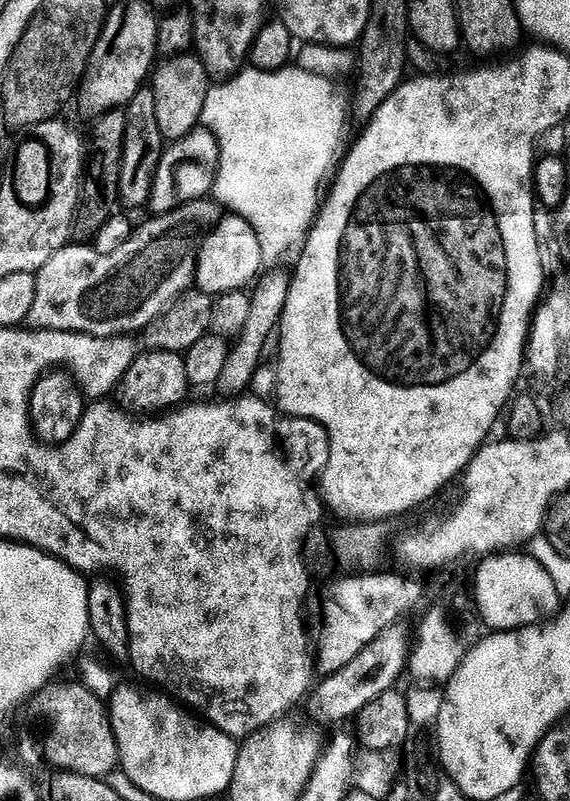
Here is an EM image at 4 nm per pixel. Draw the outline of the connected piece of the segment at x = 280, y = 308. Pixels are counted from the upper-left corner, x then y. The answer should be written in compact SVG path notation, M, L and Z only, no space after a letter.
M276 268L270 272L265 271L255 283L253 290L250 294L250 311L248 313L248 319L246 320L246 324L243 328L242 333L237 337L235 344L233 345L232 351L229 351L228 358L226 360L225 369L222 370L222 373L219 374L218 382L214 386L215 392L217 391L218 396L221 399L235 399L240 395L245 395L249 388L248 386L251 384L262 360L262 356L264 354L264 350L268 344L268 340L272 334L272 332L276 329L279 329L281 322L283 321L284 308L285 304L289 298L289 290L291 288L291 275L288 275L282 272L280 269Z

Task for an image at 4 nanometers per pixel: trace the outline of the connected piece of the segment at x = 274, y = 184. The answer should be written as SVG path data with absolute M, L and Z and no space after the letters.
M251 66L245 67L235 76L217 83L217 86L209 87L208 97L204 103L204 109L200 115L203 127L213 133L220 147L220 169L216 175L216 181L211 190L217 204L227 206L237 216L241 216L253 230L256 237L260 239L261 245L272 248L292 248L301 243L307 237L310 229L316 223L316 217L322 207L322 193L325 191L324 179L331 177L337 169L338 161L341 159L344 148L344 131L348 128L348 112L350 116L350 96L339 88L340 84L335 79L320 77L318 74L308 73L297 66L287 66L279 72L264 72Z

